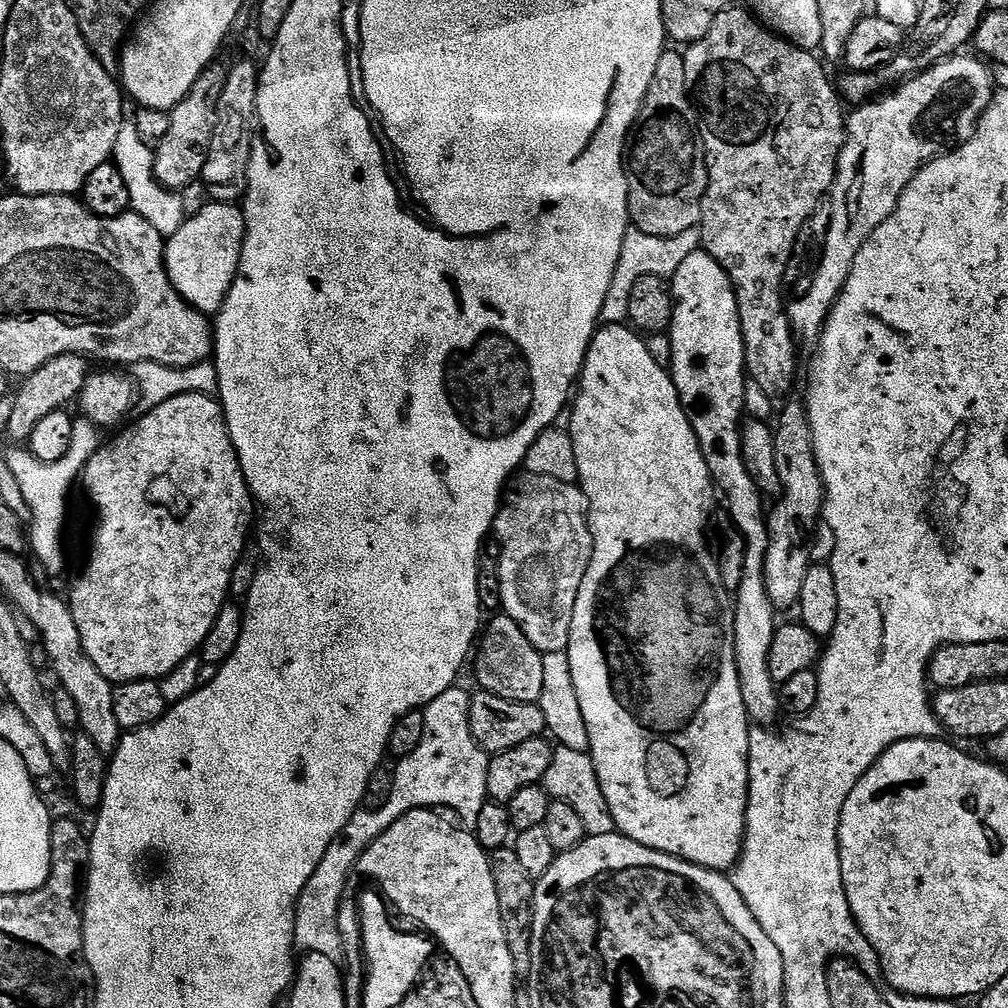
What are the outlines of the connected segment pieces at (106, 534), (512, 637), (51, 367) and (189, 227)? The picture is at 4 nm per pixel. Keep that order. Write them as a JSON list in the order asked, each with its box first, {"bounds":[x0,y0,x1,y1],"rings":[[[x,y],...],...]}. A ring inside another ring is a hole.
[{"bounds":[70,394,254,686],"rings":[[[182,394],[178,398],[170,398],[170,402],[162,402],[162,406],[147,409],[137,424],[129,423],[124,433],[117,440],[105,443],[85,464],[82,473],[82,485],[88,491],[100,521],[96,524],[96,533],[92,536],[92,553],[88,556],[88,565],[84,573],[76,580],[72,588],[70,607],[74,614],[74,622],[78,626],[78,634],[82,638],[82,646],[98,666],[98,674],[106,678],[114,686],[139,680],[155,680],[157,682],[174,671],[186,658],[197,655],[200,647],[206,642],[206,634],[210,634],[210,626],[214,626],[214,618],[218,618],[224,605],[230,600],[230,578],[234,574],[234,566],[240,555],[246,550],[244,544],[250,540],[250,524],[248,519],[254,516],[252,491],[244,481],[242,466],[238,462],[238,454],[234,450],[234,442],[228,433],[228,424],[224,420],[224,407],[216,396],[202,394]]]},{"bounds":[474,614,544,703],"rings":[[[507,614],[496,615],[500,616],[494,617],[489,624],[487,621],[474,652],[476,680],[480,683],[479,687],[510,702],[537,703],[542,694],[544,653],[532,645],[530,638],[526,638],[526,634],[522,634],[514,618],[510,618]]]},{"bounds":[8,352,90,446],"rings":[[[67,352],[58,358],[50,358],[46,366],[34,370],[29,376],[23,377],[20,389],[16,392],[16,401],[8,412],[8,436],[13,445],[20,446],[28,441],[30,434],[34,434],[34,426],[46,418],[46,414],[54,414],[69,407],[68,403],[75,401],[84,389],[90,369],[89,361],[83,356]]]},{"bounds":[164,202,244,314],"rings":[[[209,202],[202,211],[187,217],[184,225],[167,237],[164,265],[174,290],[187,304],[205,314],[220,311],[238,274],[244,245],[244,210],[236,204]]]}]

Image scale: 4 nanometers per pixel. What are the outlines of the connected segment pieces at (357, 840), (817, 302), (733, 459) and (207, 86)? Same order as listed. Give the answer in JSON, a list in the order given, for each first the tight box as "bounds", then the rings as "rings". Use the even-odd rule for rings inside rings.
[{"bounds":[295,686,489,962],"rings":[[[460,686],[447,688],[434,702],[423,709],[426,731],[422,734],[422,743],[414,754],[403,757],[395,765],[393,792],[389,800],[374,810],[355,812],[342,826],[338,838],[330,842],[318,870],[306,882],[299,902],[296,903],[296,942],[295,947],[301,953],[326,954],[326,958],[340,962],[344,959],[342,938],[339,937],[339,906],[343,900],[344,887],[351,878],[356,864],[364,851],[398,818],[419,808],[447,810],[456,812],[455,819],[465,829],[475,830],[478,826],[478,814],[482,806],[489,803],[486,790],[489,753],[477,744],[470,730],[470,702],[472,696],[464,693]]]},{"bounds":[786,54,998,342],"rings":[[[957,54],[937,60],[931,68],[917,72],[915,76],[893,87],[887,94],[867,103],[859,105],[856,112],[847,117],[846,139],[836,167],[836,181],[832,184],[830,204],[832,200],[832,221],[828,224],[828,233],[824,236],[824,253],[820,256],[820,265],[812,276],[812,285],[805,290],[804,296],[797,300],[789,299],[786,307],[788,321],[792,323],[793,332],[804,336],[811,342],[819,341],[824,331],[828,315],[836,305],[836,299],[844,292],[846,278],[850,278],[850,270],[854,266],[854,258],[858,258],[858,250],[894,214],[906,186],[931,160],[936,160],[965,144],[976,133],[982,114],[990,106],[992,97],[998,89],[992,77],[992,68],[983,59],[975,55]]]},{"bounds":[670,250,766,538],"rings":[[[699,250],[696,251],[690,256],[685,259],[682,263],[682,266],[678,267],[678,270],[675,274],[670,277],[670,287],[672,289],[672,300],[676,305],[674,306],[674,314],[672,315],[672,326],[670,329],[670,335],[672,337],[672,367],[670,369],[670,375],[672,377],[672,381],[674,382],[674,386],[678,390],[678,394],[680,395],[680,401],[682,402],[682,406],[686,410],[686,414],[690,418],[690,426],[694,426],[694,434],[698,438],[698,446],[702,446],[702,454],[706,458],[706,466],[710,466],[710,474],[712,475],[712,479],[719,491],[722,493],[722,500],[724,503],[724,500],[726,503],[728,503],[728,512],[730,515],[732,515],[732,520],[734,523],[736,523],[736,528],[741,537],[749,538],[748,536],[760,536],[763,537],[766,532],[766,504],[764,508],[764,503],[766,503],[765,497],[761,495],[761,492],[758,488],[758,486],[755,485],[754,478],[751,476],[750,472],[746,468],[746,462],[743,461],[743,448],[742,448],[742,442],[741,442],[741,429],[742,429],[742,421],[745,419],[745,410],[744,410],[744,390],[745,390],[745,383],[746,383],[746,369],[744,366],[744,339],[742,338],[742,322],[738,318],[738,298],[736,297],[736,291],[734,290],[734,286],[732,285],[732,279],[726,274],[726,270],[722,270],[722,266],[718,266],[718,262],[714,262],[714,258],[710,258],[710,254],[706,251]]]},{"bounds":[152,62,228,190],"rings":[[[213,62],[208,69],[194,82],[190,94],[178,102],[178,106],[170,112],[170,130],[166,138],[154,149],[152,161],[156,181],[169,190],[183,190],[195,180],[201,179],[206,166],[206,158],[210,154],[210,142],[214,138],[214,130],[218,122],[218,102],[222,98],[222,90],[228,78],[227,67],[220,62]]]}]

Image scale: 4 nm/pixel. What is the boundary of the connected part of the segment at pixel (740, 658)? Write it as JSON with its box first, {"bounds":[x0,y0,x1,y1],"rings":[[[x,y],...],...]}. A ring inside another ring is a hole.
{"bounds":[734,539,781,726],"rings":[[[763,539],[750,544],[756,553],[751,553],[750,558],[745,559],[742,582],[734,590],[734,650],[736,651],[736,665],[738,666],[738,678],[742,690],[742,702],[748,711],[748,719],[756,726],[772,726],[776,715],[781,715],[780,694],[778,686],[772,681],[772,675],[768,669],[768,655],[770,646],[774,642],[774,634],[778,627],[777,609],[773,608],[770,598],[766,594],[766,582],[764,581],[764,549]]]}

